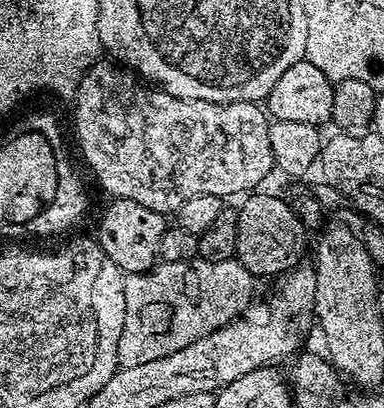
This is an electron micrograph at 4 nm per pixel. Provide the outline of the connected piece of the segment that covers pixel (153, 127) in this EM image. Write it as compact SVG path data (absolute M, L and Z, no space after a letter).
M95 62L94 66L83 73L72 98L74 98L74 139L78 142L78 151L82 154L87 169L94 174L95 181L110 194L110 197L127 199L144 209L166 217L169 216L169 211L170 214L177 213L180 205L184 205L184 201L188 201L192 197L216 197L225 200L226 195L239 194L238 196L241 196L243 193L253 192L255 189L261 188L258 186L269 177L270 171L275 170L272 149L268 145L268 129L270 128L268 115L258 103L209 103L199 99L177 99L161 89L147 89L145 86L142 86L143 88L137 87L133 83L135 80L129 74L123 73L113 62L105 62Z

